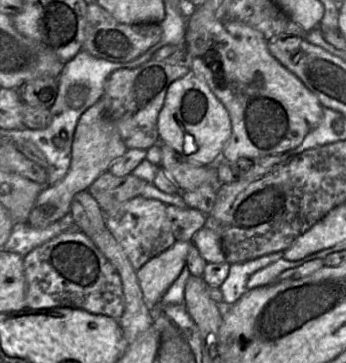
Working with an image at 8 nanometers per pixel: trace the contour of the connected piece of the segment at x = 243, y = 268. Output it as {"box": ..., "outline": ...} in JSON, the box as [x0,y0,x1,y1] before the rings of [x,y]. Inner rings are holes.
{"box":[219,252,284,306],"outline":[[[276,252],[258,257],[256,259],[232,263],[225,281],[219,286],[223,295],[223,305],[230,306],[235,303],[246,291],[249,278],[258,270],[284,257],[284,252]]]}

